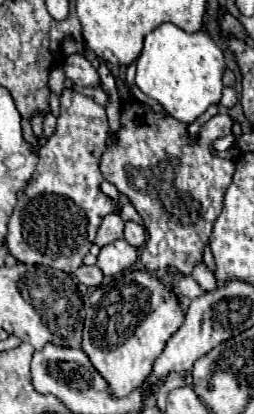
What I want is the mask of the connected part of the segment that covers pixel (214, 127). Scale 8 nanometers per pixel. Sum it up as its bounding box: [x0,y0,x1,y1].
[100,103,234,275]

